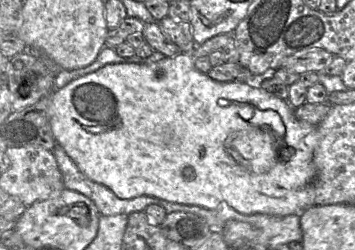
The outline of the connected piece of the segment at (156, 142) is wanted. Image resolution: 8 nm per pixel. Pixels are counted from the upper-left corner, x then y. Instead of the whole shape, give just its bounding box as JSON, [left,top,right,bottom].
[49,33,318,216]

